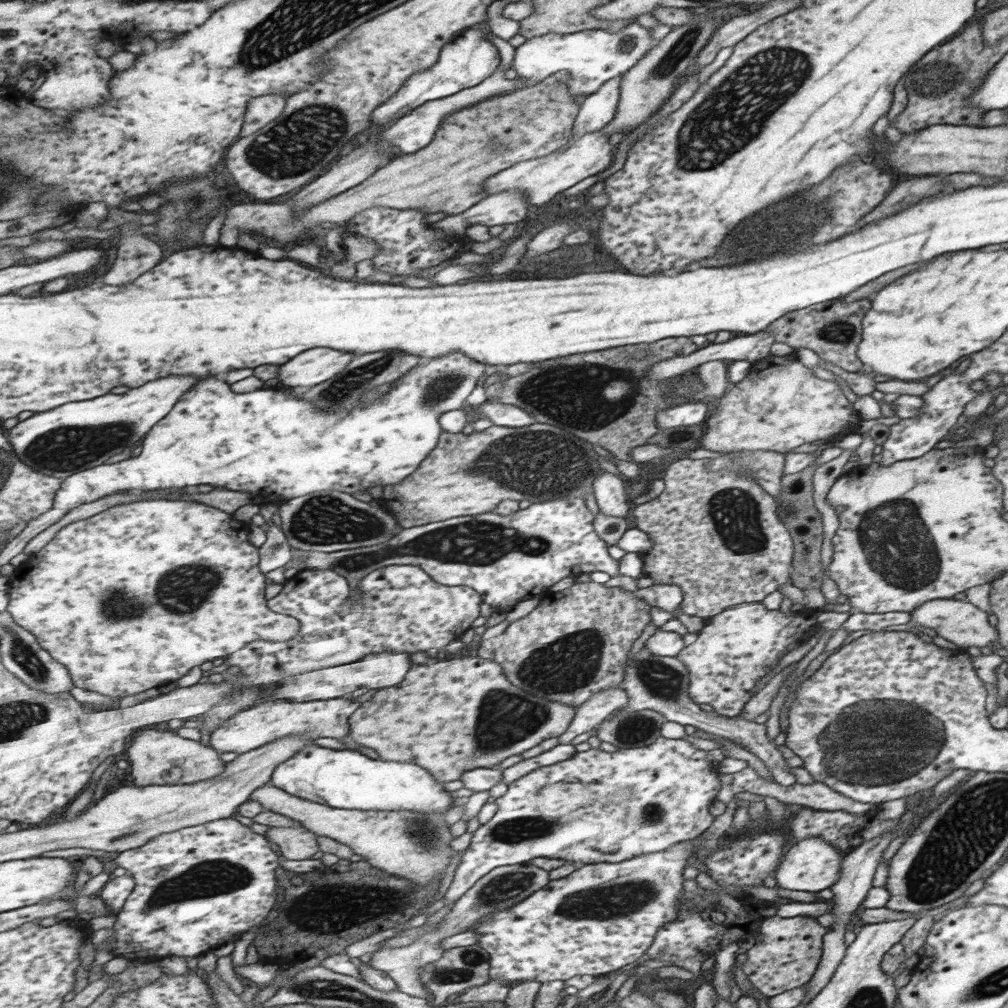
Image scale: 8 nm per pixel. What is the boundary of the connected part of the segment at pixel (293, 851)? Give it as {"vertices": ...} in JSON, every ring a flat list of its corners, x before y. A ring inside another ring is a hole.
{"vertices":[[302,824,292,827,272,827,266,835,281,847,290,860,310,860,321,850,319,835]]}

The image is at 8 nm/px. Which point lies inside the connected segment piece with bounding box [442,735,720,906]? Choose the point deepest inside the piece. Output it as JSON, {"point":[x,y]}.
{"point":[634,801]}

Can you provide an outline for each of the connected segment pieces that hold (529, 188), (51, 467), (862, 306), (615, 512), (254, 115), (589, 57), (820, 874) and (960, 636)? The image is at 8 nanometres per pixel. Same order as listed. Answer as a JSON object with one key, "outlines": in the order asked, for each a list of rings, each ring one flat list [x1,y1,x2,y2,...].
{"outlines":[[[600,130,589,132,571,146,529,161,520,162,486,180,486,193,490,195,506,191,522,191,525,200,532,206,550,202,556,194,568,190,572,184,582,182,588,176,596,176,612,165,612,150,608,139,610,134]],[[172,376,149,382,125,394,106,394,93,400,70,402,20,422,9,430,10,440,22,461,34,470,58,478,70,478,84,469,90,470,125,457,137,445,144,444,152,428,174,410,188,390,198,384,200,380,194,376]],[[836,300,833,303,826,304,826,307,819,310,811,310,809,313,805,310,797,310,793,313,785,314,784,317,777,318,772,325,768,325,766,329,773,334,776,342,788,342,795,349,809,348,818,354,819,358,832,362,834,366,840,366,848,372,863,372,866,370,865,364,858,358,857,348,861,341,862,319,871,307,871,300,856,300,852,304,846,304,842,306,841,300]],[[606,471,596,477,593,482,593,492,599,510,608,516,626,518,632,510,624,490,626,484,627,482,619,476]],[[267,94,266,96,257,96,249,102,248,120,244,126,242,136,252,136,271,122,280,118,288,102,284,96,278,94]],[[637,22,615,33,602,29,588,29,572,34,548,33,527,39,523,46,518,47,512,68,522,78,528,78,528,87,544,81,554,73,566,71,569,74,570,91,578,96,588,96,596,93,605,82,628,73,656,44,652,30]],[[808,837,795,845,788,847,785,860,780,870,775,874,776,885,784,890,803,890,804,892,818,893,830,889,840,875,840,864,845,857,839,853,838,847,827,843,822,837]],[[957,598,937,599,925,602,911,612,910,624,920,624,924,628,936,630,938,636,957,644,958,647,968,649,976,646,984,651,995,647,996,640,999,640,1000,633,997,627,988,623,988,614,978,609,968,600,958,600]]]}

